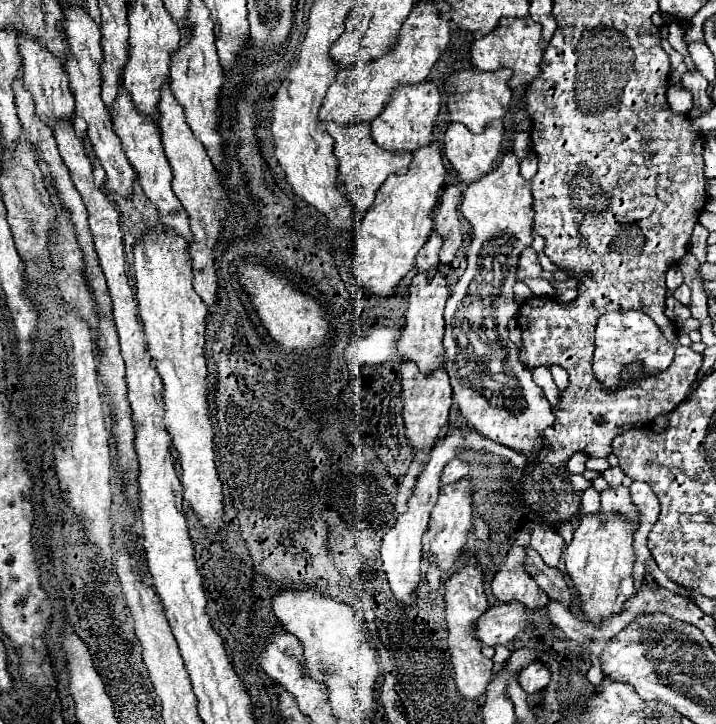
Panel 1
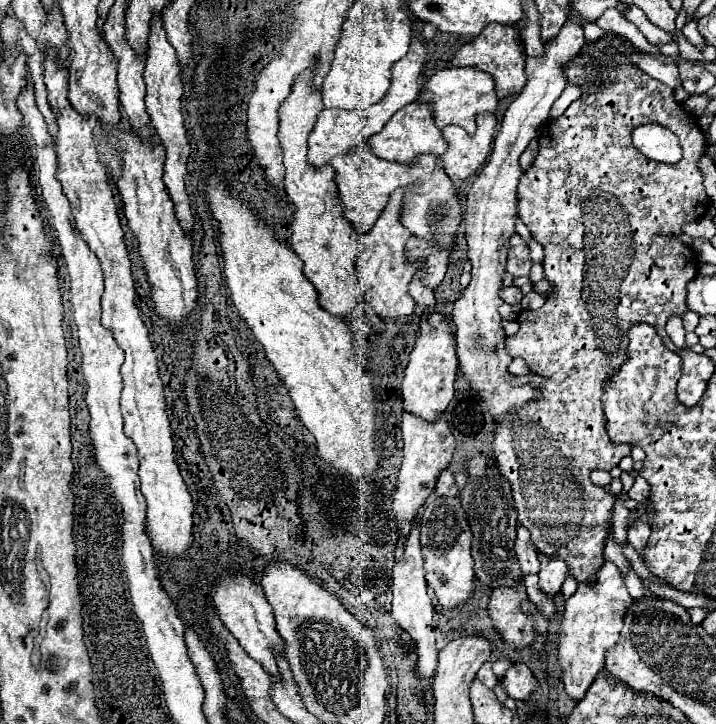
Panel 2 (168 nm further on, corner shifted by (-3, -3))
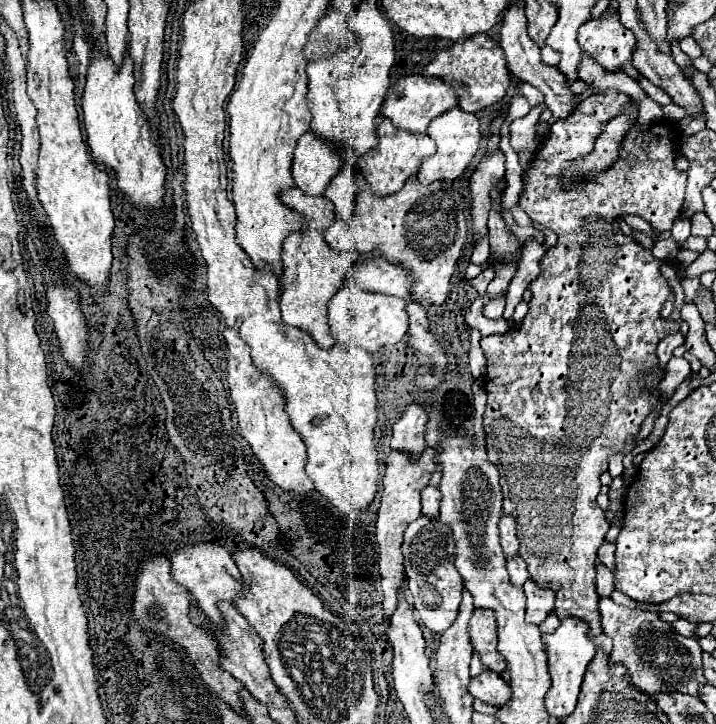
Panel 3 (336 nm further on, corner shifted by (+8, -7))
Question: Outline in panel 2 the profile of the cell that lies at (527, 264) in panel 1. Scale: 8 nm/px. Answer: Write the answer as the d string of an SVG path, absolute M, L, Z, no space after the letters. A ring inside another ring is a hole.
M513 236L511 238L511 252L507 258L507 272L511 272L513 276L529 276L533 262L529 258L529 246L525 244L525 240L521 240L521 236Z

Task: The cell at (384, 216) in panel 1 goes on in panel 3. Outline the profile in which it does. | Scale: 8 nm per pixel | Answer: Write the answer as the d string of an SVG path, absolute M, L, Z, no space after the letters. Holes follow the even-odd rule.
M346 278L342 290L328 304L330 334L338 344L342 344L348 350L364 348L366 352L374 354L384 346L398 344L408 332L406 304L408 302L404 298L374 296L370 292L360 292L360 288L356 288L356 284L348 284L348 278Z

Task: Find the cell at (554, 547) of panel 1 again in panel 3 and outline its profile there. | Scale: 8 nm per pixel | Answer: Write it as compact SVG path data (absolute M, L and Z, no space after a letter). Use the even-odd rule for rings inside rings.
M526 580L524 594L526 594L526 620L528 624L540 626L546 620L546 616L554 610L556 595L550 588L540 588L532 584L532 580Z

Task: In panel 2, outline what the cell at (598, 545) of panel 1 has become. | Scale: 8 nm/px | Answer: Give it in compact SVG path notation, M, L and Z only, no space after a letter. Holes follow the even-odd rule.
M603 562L595 576L595 582L579 582L575 594L565 602L565 612L559 628L557 656L563 668L565 690L575 700L585 696L595 676L603 670L605 652L619 642L625 614L635 604L635 598L629 596L615 562Z

